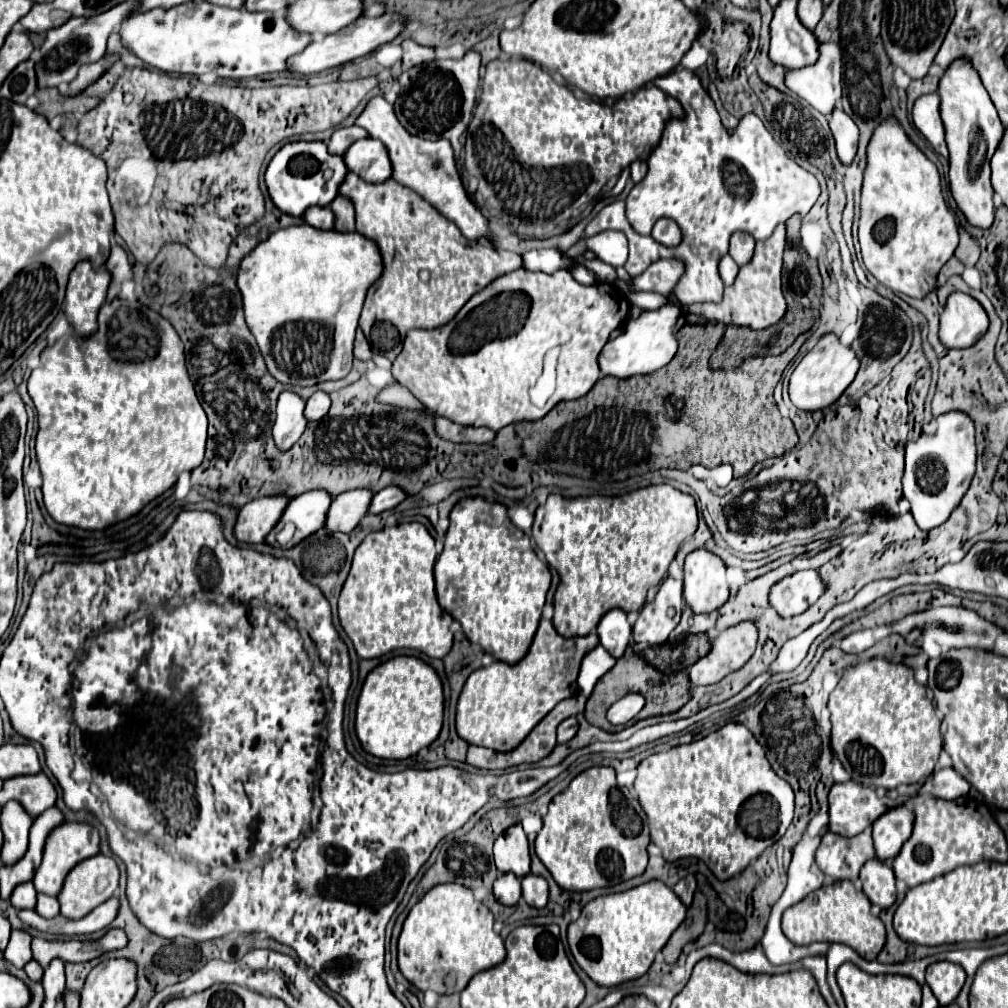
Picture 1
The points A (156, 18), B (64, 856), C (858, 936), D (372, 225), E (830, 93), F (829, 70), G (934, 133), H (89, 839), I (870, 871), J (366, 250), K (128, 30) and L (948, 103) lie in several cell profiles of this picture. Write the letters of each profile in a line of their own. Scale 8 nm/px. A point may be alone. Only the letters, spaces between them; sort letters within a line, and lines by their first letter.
A K
B H
C
D
E F
G
I
J
L

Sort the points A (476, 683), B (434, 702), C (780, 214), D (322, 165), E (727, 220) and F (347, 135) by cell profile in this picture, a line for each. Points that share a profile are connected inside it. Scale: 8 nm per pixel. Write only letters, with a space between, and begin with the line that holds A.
A
B
C E
D
F

